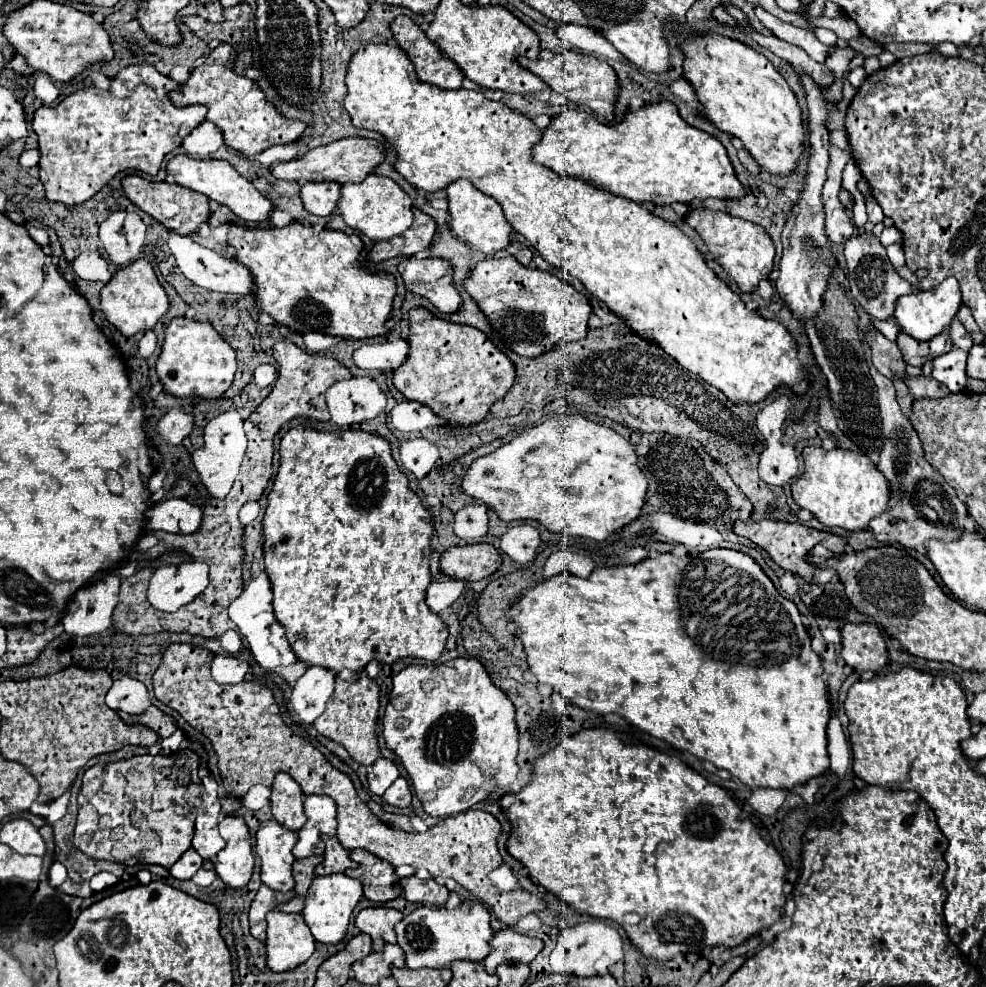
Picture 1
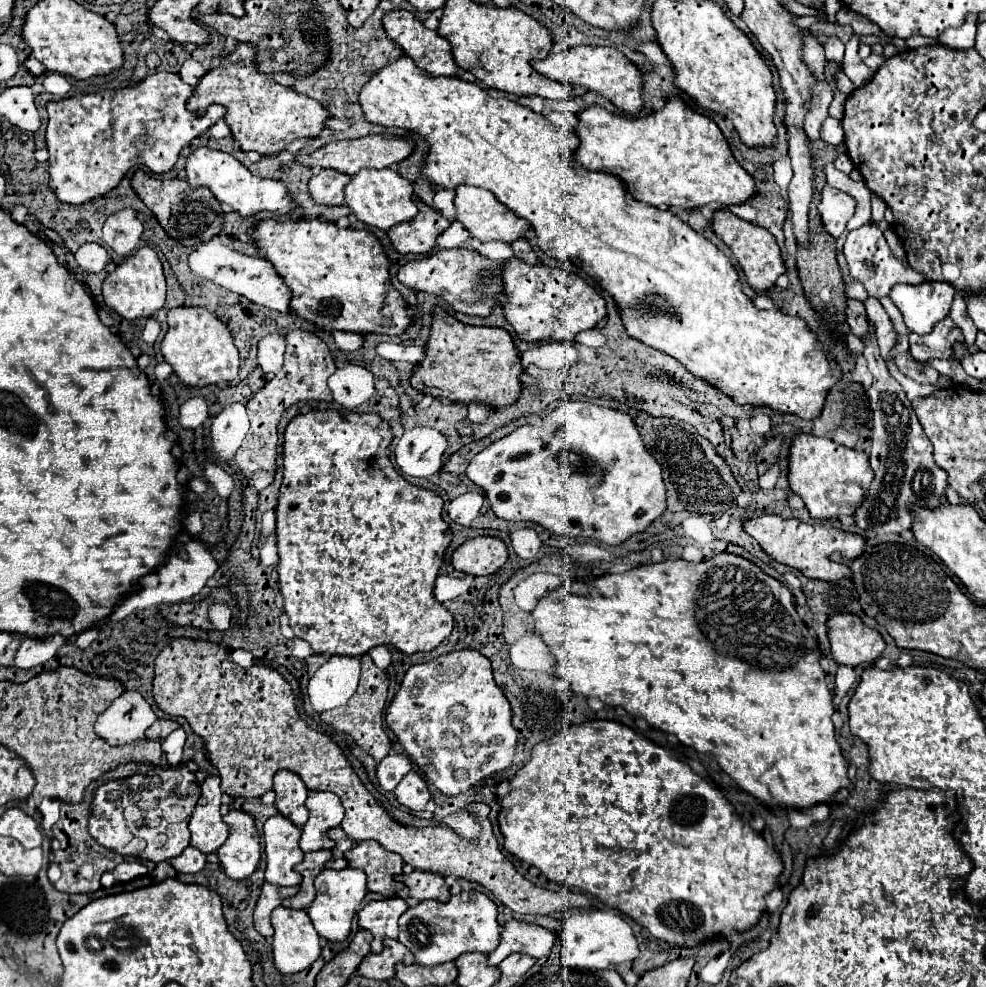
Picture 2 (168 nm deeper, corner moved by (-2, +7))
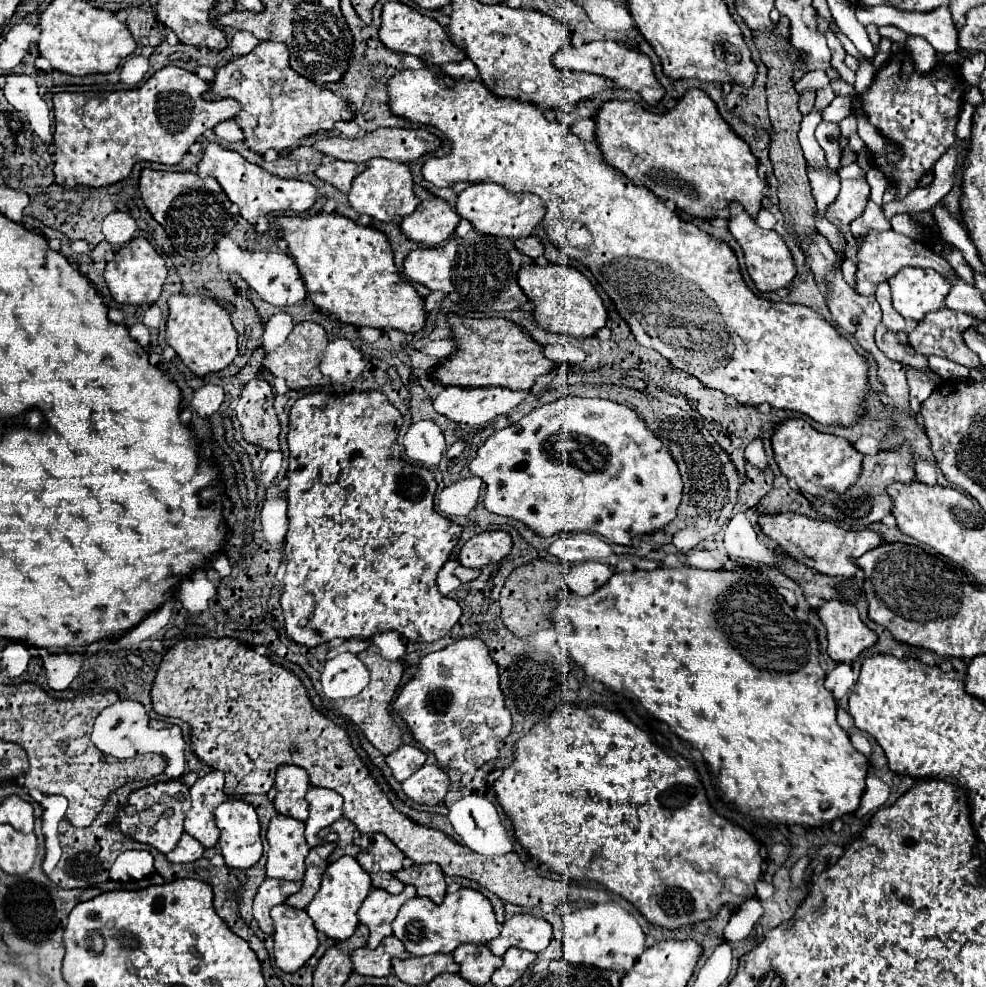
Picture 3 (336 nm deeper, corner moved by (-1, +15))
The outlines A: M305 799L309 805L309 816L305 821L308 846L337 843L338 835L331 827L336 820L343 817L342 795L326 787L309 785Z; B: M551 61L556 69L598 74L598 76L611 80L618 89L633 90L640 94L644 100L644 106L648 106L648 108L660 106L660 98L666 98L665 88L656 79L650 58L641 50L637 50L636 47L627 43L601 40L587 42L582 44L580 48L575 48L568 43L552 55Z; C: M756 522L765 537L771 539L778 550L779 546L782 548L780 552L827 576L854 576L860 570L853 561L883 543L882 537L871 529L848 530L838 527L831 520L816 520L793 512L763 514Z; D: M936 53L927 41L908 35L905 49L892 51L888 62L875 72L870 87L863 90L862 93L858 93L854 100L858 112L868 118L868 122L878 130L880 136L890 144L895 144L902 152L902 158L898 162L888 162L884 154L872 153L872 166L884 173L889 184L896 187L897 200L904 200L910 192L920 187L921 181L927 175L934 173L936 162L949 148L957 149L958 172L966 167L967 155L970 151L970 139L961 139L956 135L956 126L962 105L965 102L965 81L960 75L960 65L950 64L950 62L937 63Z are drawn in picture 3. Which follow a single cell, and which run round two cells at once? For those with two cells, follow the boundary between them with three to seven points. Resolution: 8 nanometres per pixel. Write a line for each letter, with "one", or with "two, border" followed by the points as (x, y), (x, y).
A: one
B: one
C: one
D: two, border (905, 49), (912, 55), (912, 59), (919, 69), (928, 69), (936, 62)

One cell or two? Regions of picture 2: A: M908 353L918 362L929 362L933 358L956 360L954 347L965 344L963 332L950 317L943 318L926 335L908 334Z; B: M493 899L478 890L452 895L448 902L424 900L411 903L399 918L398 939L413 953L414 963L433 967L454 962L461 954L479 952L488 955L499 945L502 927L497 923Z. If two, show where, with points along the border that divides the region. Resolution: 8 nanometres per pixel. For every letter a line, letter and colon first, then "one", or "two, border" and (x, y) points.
A: one
B: one

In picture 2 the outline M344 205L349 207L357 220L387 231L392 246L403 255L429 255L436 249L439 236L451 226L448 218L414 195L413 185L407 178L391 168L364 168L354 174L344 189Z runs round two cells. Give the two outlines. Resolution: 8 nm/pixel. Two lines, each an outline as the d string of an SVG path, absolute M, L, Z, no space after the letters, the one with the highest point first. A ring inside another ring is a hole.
M364 168L358 174L354 174L344 189L344 205L348 206L361 222L387 231L396 224L412 220L418 213L414 204L414 190L411 182L391 168L372 169Z
M418 197L413 199L418 208L417 215L412 220L392 226L388 230L388 237L400 254L429 255L436 249L439 236L451 226L451 222Z

